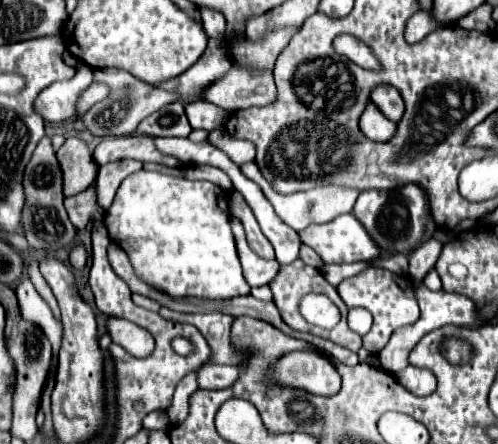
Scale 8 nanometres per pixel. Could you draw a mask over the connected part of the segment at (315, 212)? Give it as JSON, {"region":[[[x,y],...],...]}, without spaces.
{"region":[[[260,173],[260,189],[262,193],[266,195],[266,199],[272,203],[276,215],[286,223],[290,225],[294,231],[302,231],[306,229],[308,225],[312,223],[328,223],[332,221],[336,215],[342,215],[342,213],[348,213],[352,211],[360,191],[358,189],[352,189],[352,187],[340,187],[340,185],[322,185],[322,187],[314,187],[310,191],[302,191],[302,193],[292,193],[292,195],[280,195],[272,189],[272,185],[262,177]]]}

